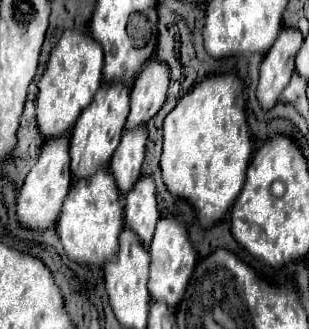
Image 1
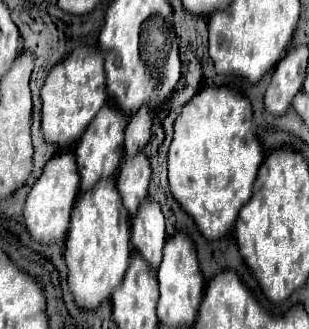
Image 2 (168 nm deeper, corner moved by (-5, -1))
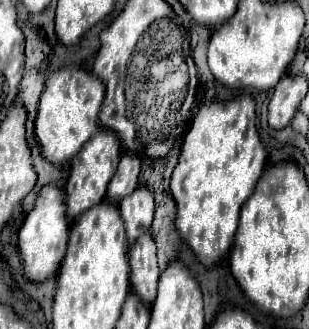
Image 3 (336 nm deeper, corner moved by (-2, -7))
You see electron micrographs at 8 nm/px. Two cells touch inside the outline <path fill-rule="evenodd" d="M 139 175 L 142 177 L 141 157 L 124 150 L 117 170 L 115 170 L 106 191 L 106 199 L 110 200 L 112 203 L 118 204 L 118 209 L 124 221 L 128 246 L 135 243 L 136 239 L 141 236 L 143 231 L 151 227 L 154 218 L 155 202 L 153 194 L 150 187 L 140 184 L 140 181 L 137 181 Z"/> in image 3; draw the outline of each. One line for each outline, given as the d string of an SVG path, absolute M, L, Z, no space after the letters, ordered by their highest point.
M124 150L117 170L107 187L106 199L118 204L118 200L123 199L123 196L129 195L139 186L140 181L137 181L139 175L142 177L141 157Z
M139 184L129 195L118 200L118 209L124 221L128 246L151 227L155 202L150 187Z

